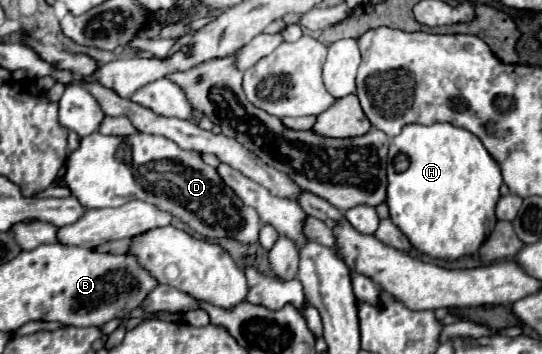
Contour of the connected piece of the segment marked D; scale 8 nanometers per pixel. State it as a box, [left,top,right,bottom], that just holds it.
[56,132,262,244]

